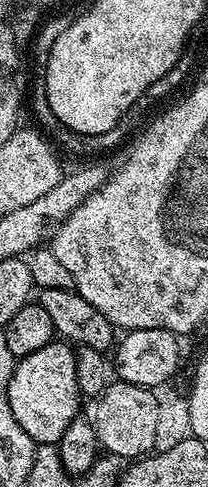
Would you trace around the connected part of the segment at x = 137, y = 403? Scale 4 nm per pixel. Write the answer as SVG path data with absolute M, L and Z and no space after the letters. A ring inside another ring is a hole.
M117 379L110 382L95 401L93 422L98 444L108 450L108 454L119 459L137 459L146 456L153 448L159 405L152 388L133 385Z

